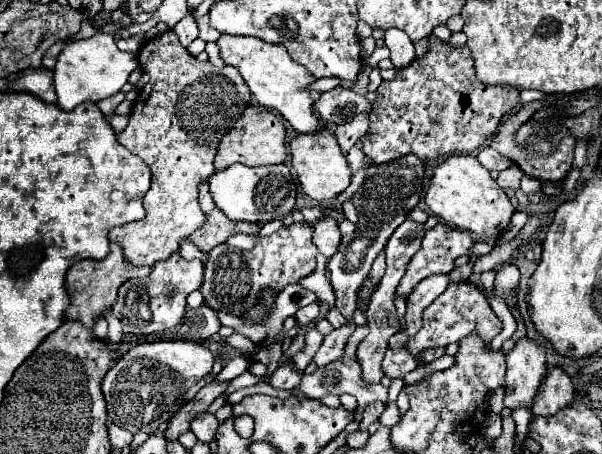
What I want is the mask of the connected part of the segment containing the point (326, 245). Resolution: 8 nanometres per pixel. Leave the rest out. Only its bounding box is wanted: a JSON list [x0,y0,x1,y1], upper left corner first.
[313,218,341,258]

